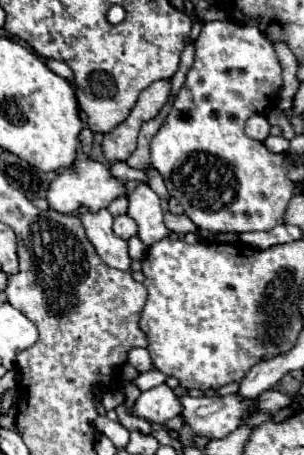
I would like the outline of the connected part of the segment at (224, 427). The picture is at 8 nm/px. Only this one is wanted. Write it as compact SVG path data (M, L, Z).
M238 394L228 396L182 396L182 416L186 424L206 438L224 438L234 432L246 418L252 416L252 408L258 406L256 398L242 398Z

